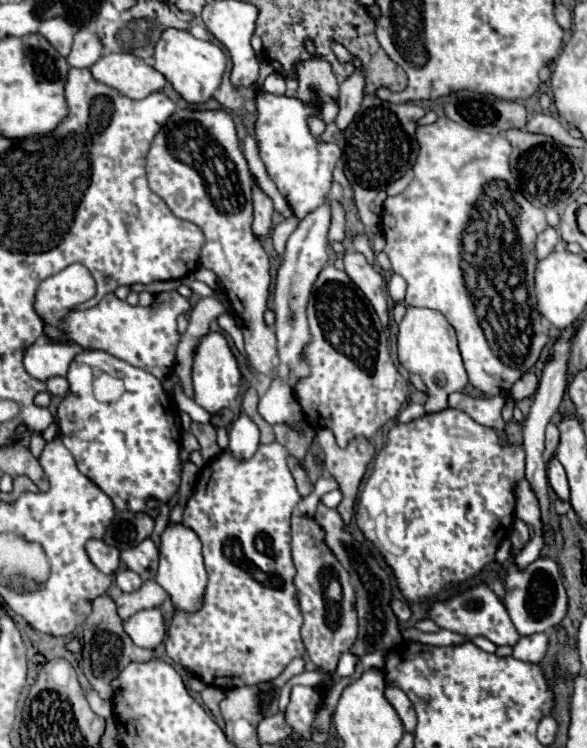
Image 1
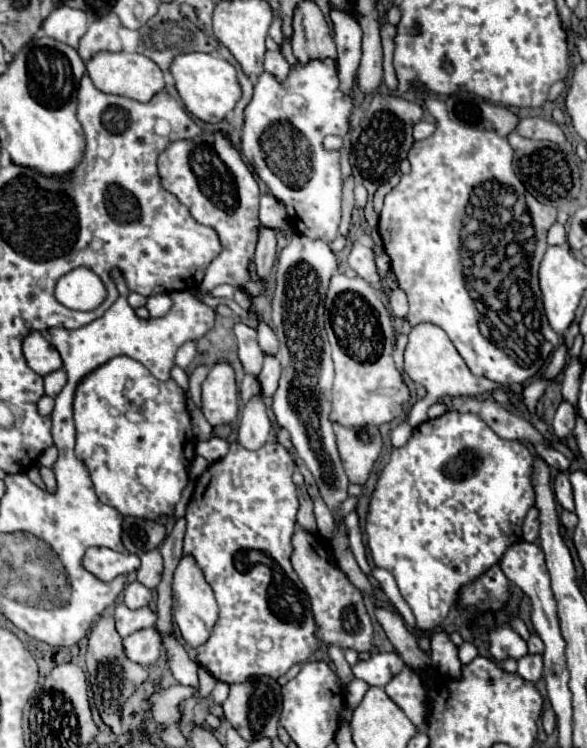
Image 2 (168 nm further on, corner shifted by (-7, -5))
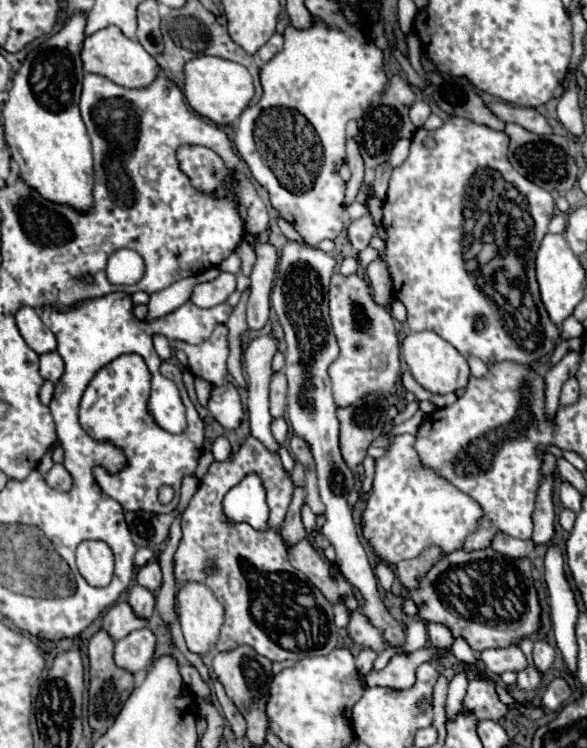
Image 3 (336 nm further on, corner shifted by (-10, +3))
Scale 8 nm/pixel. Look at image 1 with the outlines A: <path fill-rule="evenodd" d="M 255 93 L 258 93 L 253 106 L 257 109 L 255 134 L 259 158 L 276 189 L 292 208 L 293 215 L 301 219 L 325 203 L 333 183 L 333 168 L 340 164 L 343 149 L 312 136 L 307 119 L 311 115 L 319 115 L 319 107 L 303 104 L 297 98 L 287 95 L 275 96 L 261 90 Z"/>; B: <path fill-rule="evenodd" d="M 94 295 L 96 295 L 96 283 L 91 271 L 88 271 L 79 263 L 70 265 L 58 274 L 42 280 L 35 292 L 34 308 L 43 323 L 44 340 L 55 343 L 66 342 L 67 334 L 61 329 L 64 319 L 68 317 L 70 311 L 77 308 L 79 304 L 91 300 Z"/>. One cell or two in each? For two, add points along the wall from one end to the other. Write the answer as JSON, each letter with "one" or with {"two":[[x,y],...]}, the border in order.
{"A":"one","B":"one"}

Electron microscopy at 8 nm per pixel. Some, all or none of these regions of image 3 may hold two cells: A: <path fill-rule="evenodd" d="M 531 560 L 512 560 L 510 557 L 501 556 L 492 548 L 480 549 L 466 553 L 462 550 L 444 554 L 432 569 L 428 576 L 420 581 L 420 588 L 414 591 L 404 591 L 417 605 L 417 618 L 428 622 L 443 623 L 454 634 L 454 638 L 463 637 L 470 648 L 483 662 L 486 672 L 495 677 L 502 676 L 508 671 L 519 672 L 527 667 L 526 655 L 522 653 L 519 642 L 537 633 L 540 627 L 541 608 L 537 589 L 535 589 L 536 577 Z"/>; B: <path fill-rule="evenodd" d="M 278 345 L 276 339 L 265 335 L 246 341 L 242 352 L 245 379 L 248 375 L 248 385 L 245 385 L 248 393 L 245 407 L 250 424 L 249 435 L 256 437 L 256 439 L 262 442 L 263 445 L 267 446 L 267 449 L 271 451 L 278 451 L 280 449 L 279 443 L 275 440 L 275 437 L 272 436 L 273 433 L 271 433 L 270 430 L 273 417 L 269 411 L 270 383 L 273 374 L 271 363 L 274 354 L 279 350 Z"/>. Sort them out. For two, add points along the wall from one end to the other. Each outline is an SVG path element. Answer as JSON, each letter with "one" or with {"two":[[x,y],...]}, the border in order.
{"A":{"two":[[518,644],[512,643],[508,646],[485,648],[476,653]]},"B":"one"}

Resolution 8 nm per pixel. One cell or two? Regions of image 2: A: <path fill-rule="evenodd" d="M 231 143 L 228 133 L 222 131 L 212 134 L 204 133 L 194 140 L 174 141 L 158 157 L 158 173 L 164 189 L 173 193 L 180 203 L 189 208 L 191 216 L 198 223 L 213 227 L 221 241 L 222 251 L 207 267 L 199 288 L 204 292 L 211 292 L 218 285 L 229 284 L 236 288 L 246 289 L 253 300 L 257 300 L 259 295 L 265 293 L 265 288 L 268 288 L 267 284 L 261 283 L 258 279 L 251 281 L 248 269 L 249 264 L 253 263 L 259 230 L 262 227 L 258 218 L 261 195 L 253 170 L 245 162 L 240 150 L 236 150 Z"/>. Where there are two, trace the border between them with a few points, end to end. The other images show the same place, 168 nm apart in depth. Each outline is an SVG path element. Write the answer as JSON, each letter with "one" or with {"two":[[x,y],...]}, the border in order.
{"A":"one"}

